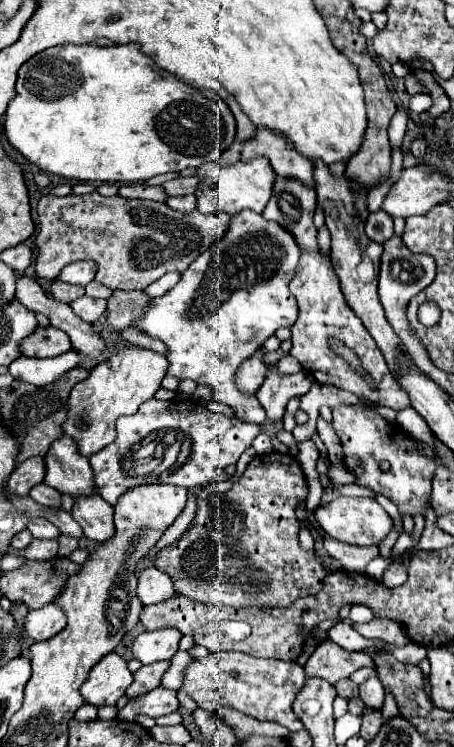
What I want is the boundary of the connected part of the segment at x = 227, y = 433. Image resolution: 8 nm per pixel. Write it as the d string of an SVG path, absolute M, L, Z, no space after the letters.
M149 399L135 415L117 419L117 439L89 457L97 493L115 505L119 495L135 485L171 483L197 489L209 481L223 481L225 467L235 465L259 433L259 425L213 413L195 401Z

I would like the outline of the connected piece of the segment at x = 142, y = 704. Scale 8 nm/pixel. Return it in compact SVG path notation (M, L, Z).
M153 689L145 695L141 695L137 701L129 701L121 711L119 711L119 717L123 721L133 721L139 713L143 715L149 715L153 719L161 717L161 715L169 715L173 711L177 711L179 707L179 701L177 701L177 691L171 691L171 689Z

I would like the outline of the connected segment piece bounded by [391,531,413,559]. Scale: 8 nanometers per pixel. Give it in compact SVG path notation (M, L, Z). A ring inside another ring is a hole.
M401 531L401 535L399 535L397 543L393 545L393 555L391 555L391 559L393 559L395 555L403 553L405 549L409 549L411 545L413 545L413 533L407 533L407 531Z

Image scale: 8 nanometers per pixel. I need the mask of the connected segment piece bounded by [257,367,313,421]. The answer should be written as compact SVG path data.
M269 367L265 383L257 391L257 399L263 405L267 419L271 419L271 421L283 419L289 399L305 395L305 391L309 391L311 383L313 383L313 379L307 377L305 371L301 371L297 375L279 375L275 371L275 367Z

